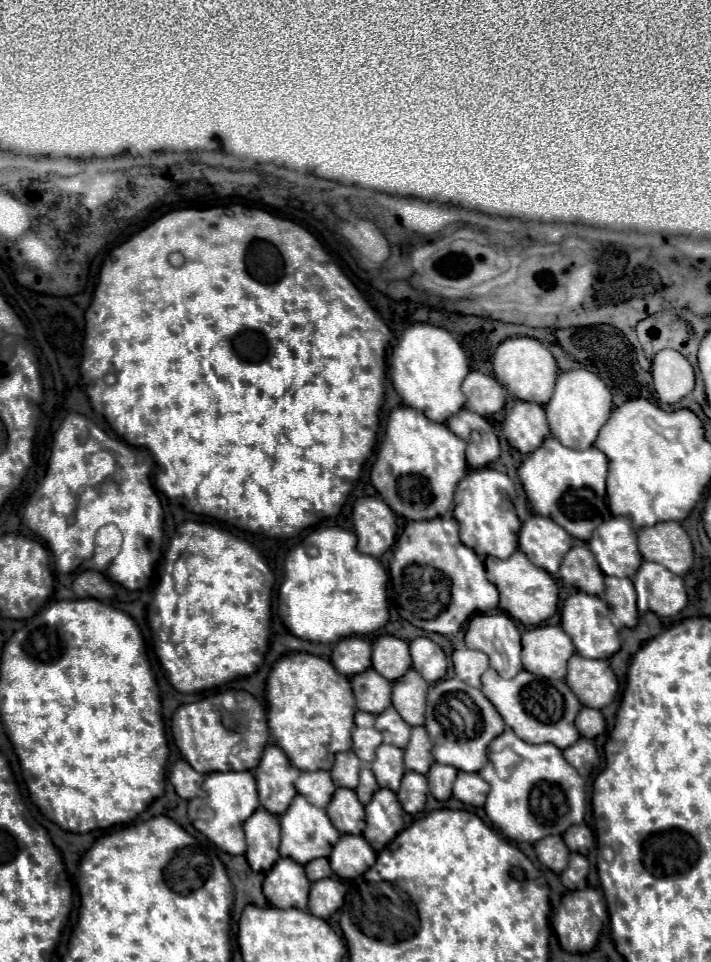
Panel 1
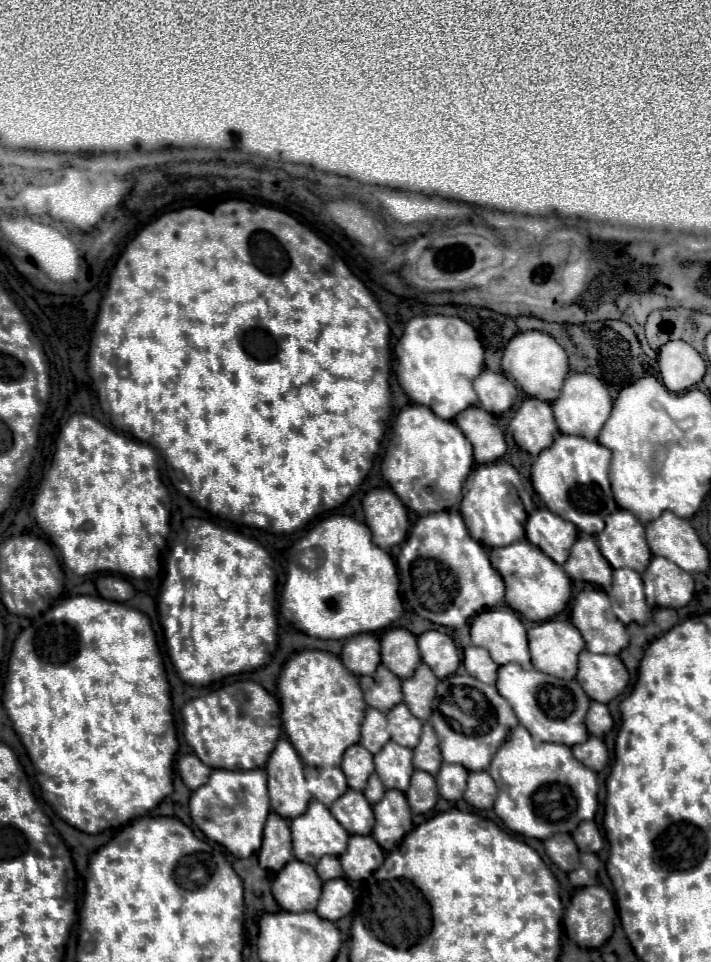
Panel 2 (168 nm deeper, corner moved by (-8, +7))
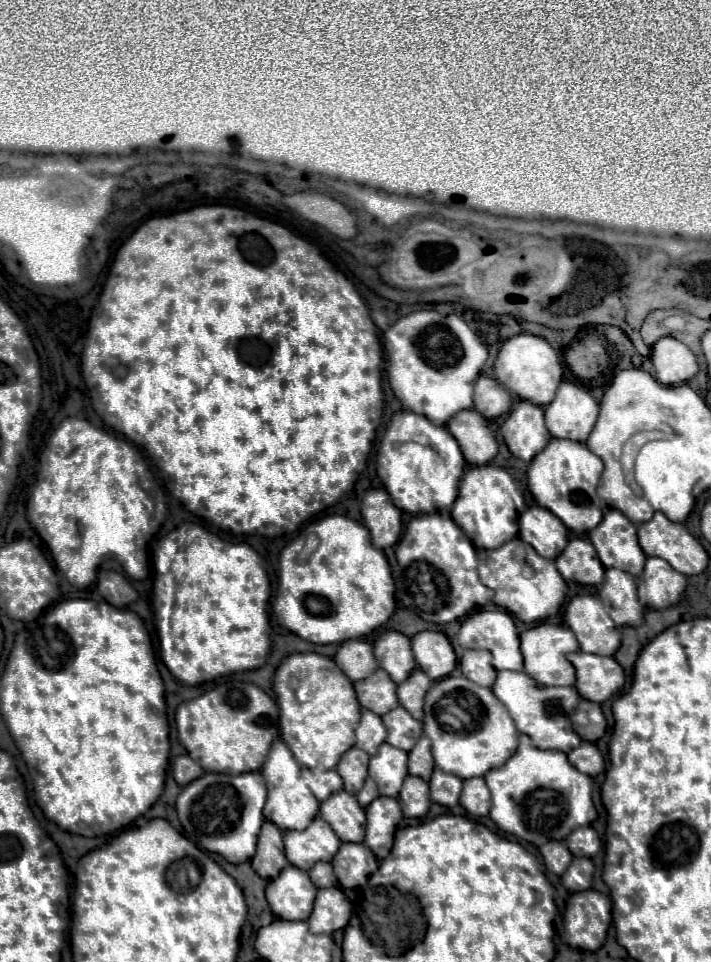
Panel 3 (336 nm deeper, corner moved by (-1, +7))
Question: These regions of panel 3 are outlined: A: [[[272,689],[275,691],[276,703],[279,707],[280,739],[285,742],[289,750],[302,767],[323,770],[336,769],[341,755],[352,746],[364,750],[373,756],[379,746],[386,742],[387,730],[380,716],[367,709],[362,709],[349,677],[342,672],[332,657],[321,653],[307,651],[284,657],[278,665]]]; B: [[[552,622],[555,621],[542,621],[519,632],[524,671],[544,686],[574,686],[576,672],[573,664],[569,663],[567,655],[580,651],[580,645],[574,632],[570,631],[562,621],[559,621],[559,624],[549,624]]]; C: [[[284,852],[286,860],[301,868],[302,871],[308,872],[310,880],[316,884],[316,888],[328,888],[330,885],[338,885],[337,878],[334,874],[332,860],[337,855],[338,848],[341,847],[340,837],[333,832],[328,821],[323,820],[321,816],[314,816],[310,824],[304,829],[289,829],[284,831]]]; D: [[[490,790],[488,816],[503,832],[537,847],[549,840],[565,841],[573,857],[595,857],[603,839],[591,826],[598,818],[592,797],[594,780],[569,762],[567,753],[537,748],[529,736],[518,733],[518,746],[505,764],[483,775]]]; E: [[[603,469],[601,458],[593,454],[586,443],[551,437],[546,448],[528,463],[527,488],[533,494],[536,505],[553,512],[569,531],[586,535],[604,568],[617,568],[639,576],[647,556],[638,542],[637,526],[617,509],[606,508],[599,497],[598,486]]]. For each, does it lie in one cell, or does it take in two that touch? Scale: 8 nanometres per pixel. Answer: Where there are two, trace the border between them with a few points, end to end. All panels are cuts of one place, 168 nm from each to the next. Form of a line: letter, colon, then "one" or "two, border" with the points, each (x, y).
A: two, border (362, 709), (354, 729), (356, 745)
B: one
C: two, border (331, 863), (328, 860), (317, 861), (308, 871)
D: two, border (590, 825), (585, 824), (576, 827), (564, 840)
E: two, border (605, 507), (600, 522), (586, 535)

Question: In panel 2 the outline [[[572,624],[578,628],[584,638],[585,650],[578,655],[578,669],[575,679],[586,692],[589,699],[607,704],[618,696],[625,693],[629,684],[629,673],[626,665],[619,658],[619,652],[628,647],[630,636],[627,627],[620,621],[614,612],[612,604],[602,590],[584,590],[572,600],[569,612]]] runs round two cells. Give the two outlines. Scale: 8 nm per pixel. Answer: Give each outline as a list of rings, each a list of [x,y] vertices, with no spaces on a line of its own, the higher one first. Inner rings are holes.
[[[584,590],[572,600],[569,612],[571,609],[572,616],[569,616],[569,619],[584,638],[585,649],[589,649],[594,654],[619,655],[620,651],[628,647],[630,636],[627,627],[614,616],[612,604],[610,604],[606,592],[602,592],[602,590]]]
[[[589,649],[578,655],[575,679],[589,699],[607,704],[625,693],[629,673],[619,655],[594,654]]]

